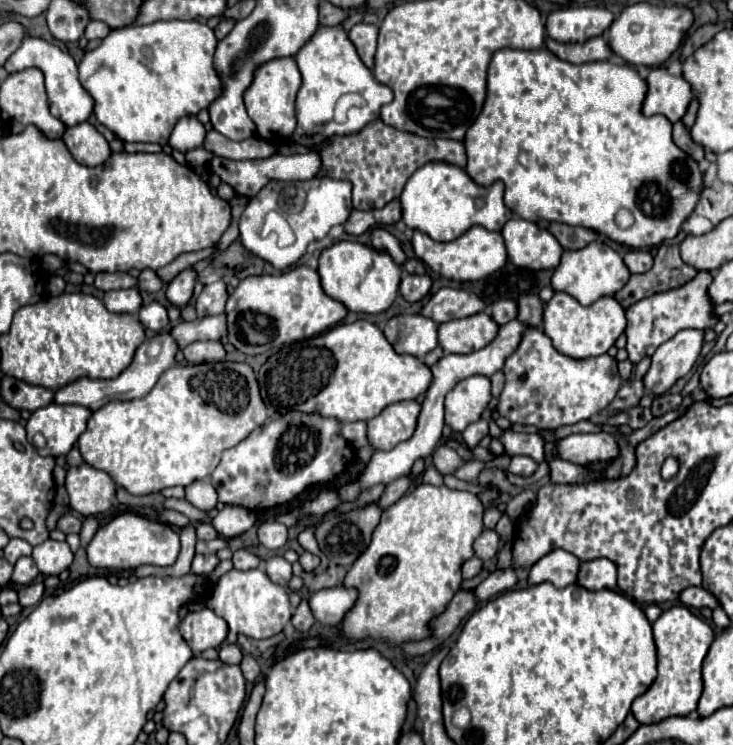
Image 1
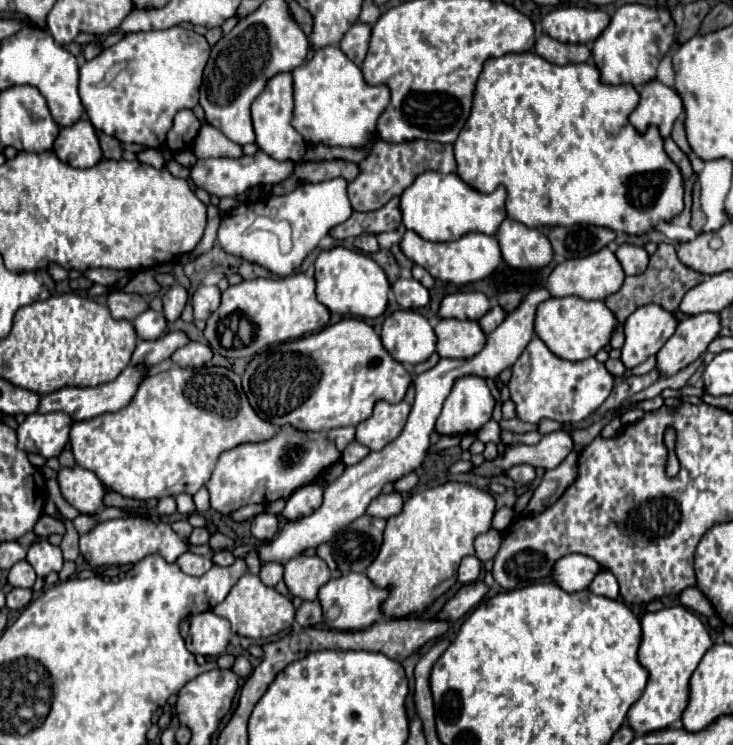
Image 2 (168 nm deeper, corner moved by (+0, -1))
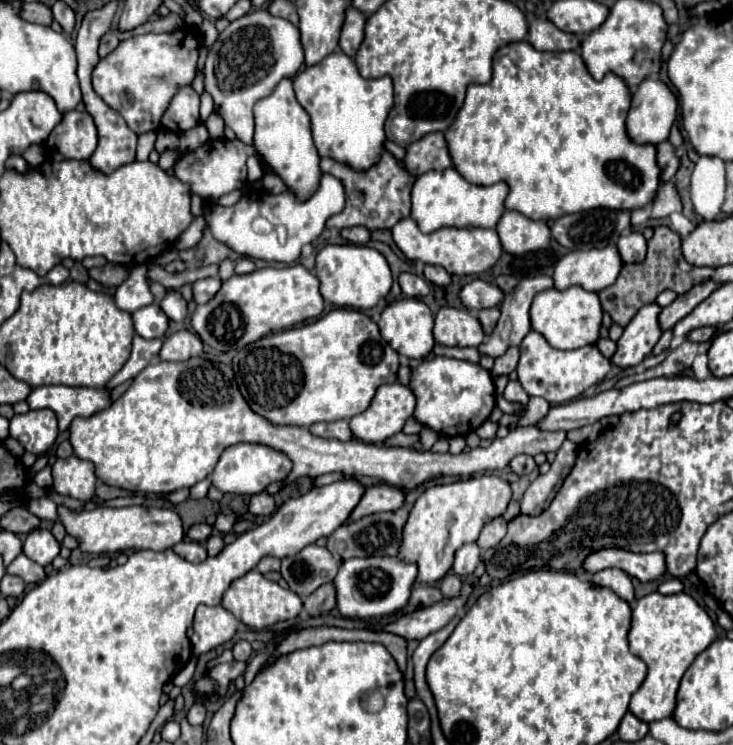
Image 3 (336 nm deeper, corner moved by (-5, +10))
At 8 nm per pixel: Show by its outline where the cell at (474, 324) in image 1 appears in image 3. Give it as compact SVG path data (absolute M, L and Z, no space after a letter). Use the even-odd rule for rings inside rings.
M441 307L435 315L433 337L447 347L477 347L485 339L485 333L471 311Z

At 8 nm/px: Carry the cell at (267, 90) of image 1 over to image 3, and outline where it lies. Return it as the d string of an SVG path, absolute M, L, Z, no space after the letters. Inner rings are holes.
M285 77L271 95L259 99L255 103L255 139L253 145L261 153L261 157L271 165L271 173L279 175L285 185L297 193L297 197L309 197L313 189L317 189L317 177L321 177L319 169L319 153L315 149L313 137L311 137L311 125L309 115L299 105L293 81Z

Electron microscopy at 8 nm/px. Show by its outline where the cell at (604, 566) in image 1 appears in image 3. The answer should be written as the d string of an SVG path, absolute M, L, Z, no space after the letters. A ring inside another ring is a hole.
M603 569L603 571L597 571L591 581L599 587L609 587L613 589L621 599L625 601L633 601L633 585L631 585L631 577L621 571L621 569Z

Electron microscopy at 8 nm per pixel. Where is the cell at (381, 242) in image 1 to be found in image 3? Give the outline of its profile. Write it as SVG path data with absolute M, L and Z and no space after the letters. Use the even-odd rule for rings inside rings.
M359 225L359 227L347 227L347 229L343 229L343 231L341 231L341 237L347 239L347 241L351 241L351 243L365 245L365 243L369 243L371 233L369 233L367 227L361 227L361 225Z

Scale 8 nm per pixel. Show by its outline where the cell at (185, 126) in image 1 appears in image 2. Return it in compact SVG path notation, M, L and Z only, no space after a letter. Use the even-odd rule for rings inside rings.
M184 108L180 112L176 112L174 116L174 124L166 136L166 144L172 152L178 150L188 150L194 144L194 138L200 130L200 120L192 114L192 110Z

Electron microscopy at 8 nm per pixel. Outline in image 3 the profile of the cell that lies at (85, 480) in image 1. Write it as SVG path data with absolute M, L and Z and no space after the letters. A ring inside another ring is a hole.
M75 455L57 459L53 465L53 489L59 495L69 495L79 501L93 499L97 489L95 465Z

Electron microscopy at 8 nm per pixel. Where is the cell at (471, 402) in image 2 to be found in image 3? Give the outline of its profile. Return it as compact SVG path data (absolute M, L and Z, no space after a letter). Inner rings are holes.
M435 357L423 361L413 369L411 391L417 397L415 407L417 421L445 437L467 435L475 431L481 423L489 419L495 407L495 385L489 371L477 363L461 359Z

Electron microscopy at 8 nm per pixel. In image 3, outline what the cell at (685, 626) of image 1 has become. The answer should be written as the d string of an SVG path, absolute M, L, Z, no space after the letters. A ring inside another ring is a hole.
M649 593L641 597L633 609L629 647L637 657L647 663L649 673L643 685L631 697L629 711L647 723L671 717L677 707L677 689L683 673L689 669L693 659L701 651L705 651L715 639L717 632L711 617L703 607L699 607L699 603L691 595Z

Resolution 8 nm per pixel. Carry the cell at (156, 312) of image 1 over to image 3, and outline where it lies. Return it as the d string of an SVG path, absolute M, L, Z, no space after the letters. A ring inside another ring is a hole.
M151 303L133 313L133 323L135 323L137 335L141 335L145 339L153 339L153 337L165 335L169 319L157 303Z

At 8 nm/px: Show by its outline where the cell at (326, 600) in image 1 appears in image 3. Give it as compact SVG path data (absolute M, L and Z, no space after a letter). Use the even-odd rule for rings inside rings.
M367 557L343 561L333 581L337 591L337 609L343 617L357 617L357 619L371 619L397 613L399 609L405 607L415 577L417 567L401 561L399 557Z

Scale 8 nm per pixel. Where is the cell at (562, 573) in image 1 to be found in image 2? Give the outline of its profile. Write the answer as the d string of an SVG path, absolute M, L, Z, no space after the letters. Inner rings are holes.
M568 554L556 562L552 578L566 592L578 592L578 590L588 588L588 584L594 580L594 576L602 570L606 570L606 568L596 564L596 560L592 560L590 556Z

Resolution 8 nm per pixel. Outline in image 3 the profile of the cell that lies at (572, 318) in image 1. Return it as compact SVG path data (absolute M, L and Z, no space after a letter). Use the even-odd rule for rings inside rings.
M569 287L565 291L547 289L537 293L531 305L531 327L541 333L551 347L555 349L579 349L585 345L593 345L599 339L603 321L603 307L599 295L593 291L585 291L583 287Z

